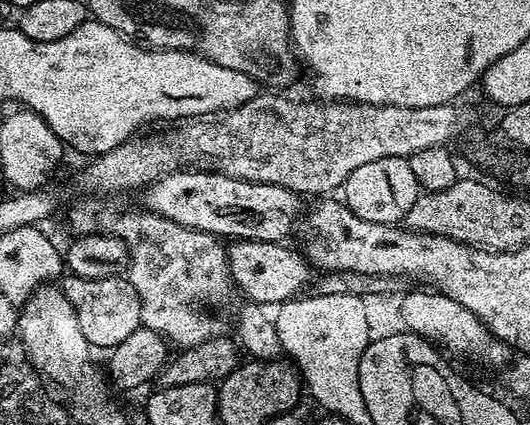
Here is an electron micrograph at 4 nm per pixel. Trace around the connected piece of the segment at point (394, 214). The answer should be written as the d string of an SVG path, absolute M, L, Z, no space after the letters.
M386 158L385 160L373 160L373 164L365 164L362 168L354 170L342 184L341 201L343 205L349 208L349 212L353 212L353 216L361 216L361 220L373 224L390 226L402 223L406 219L409 208L413 208L413 204L419 199L420 193L417 176L413 176L413 168L409 168L407 159Z

